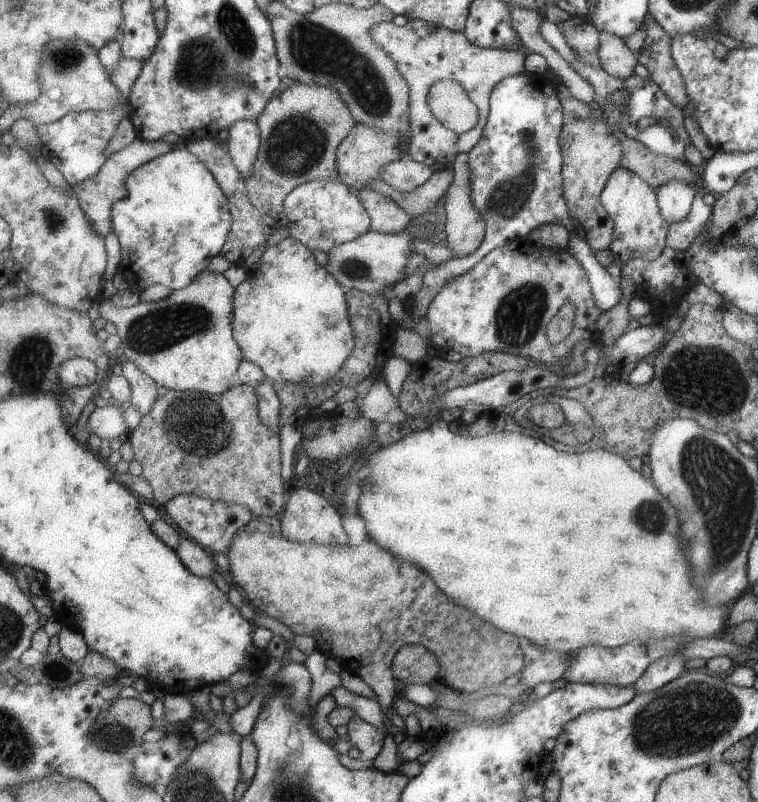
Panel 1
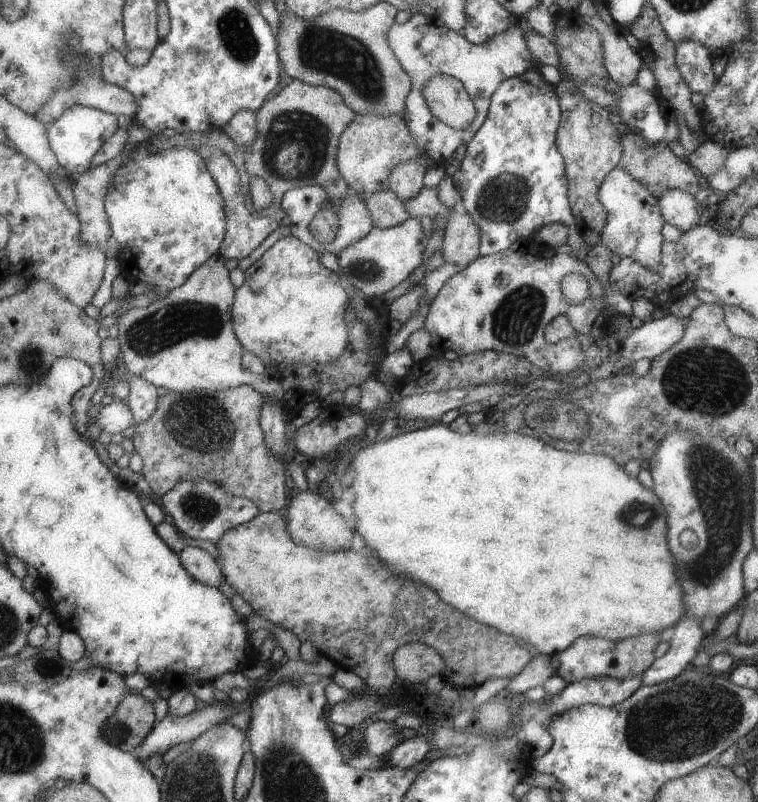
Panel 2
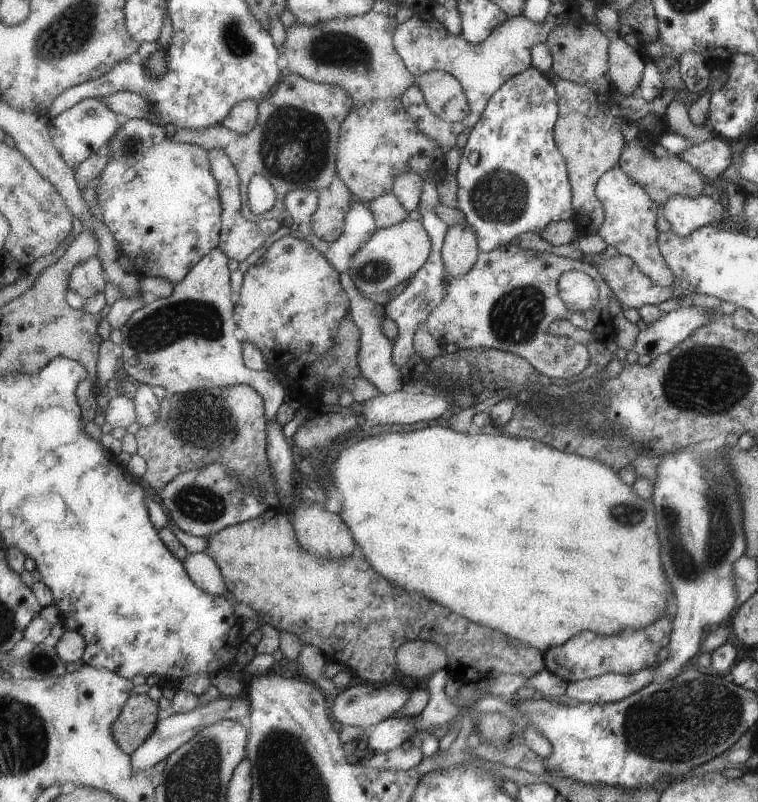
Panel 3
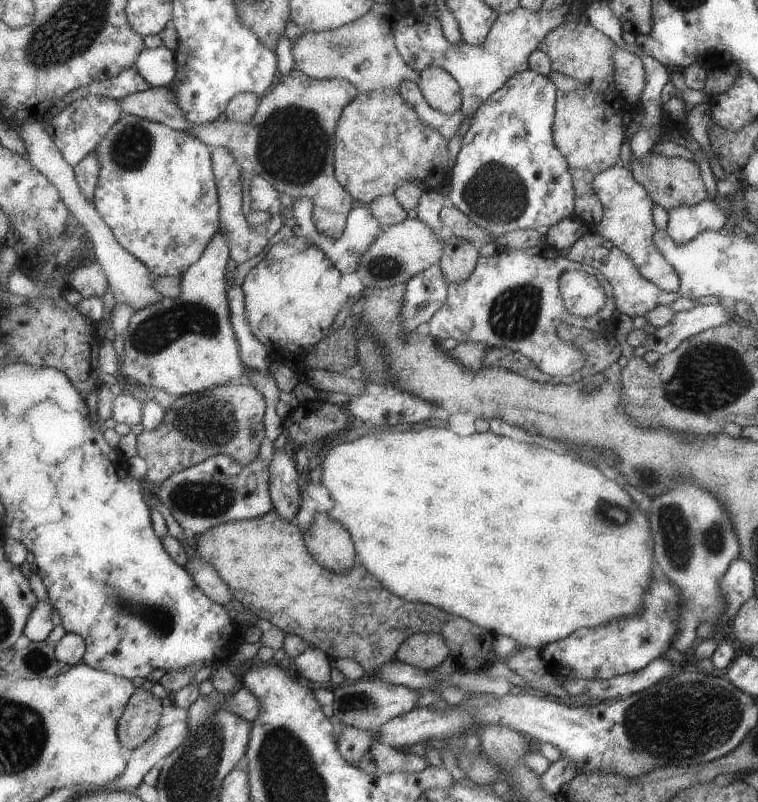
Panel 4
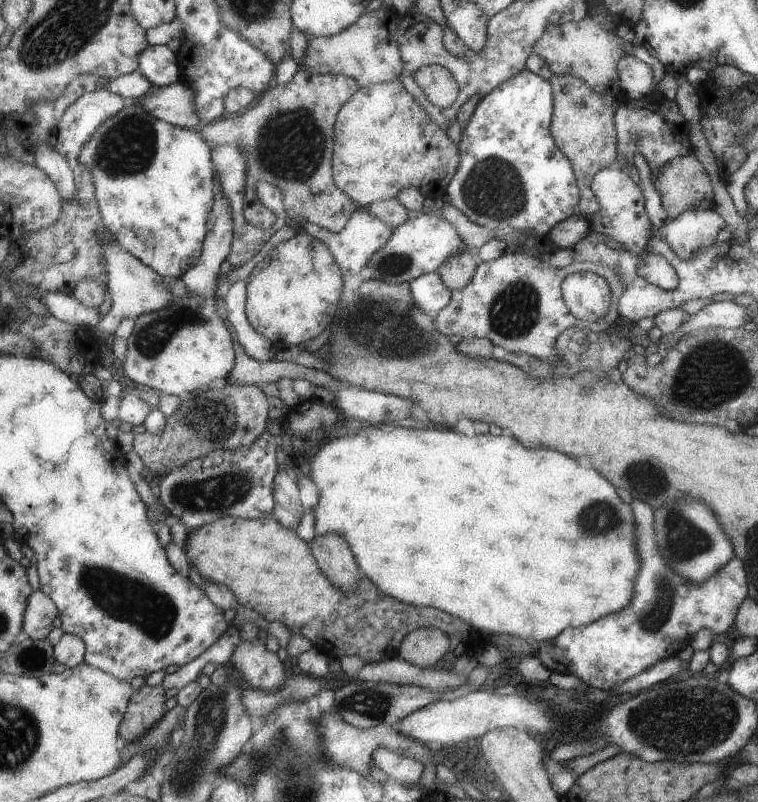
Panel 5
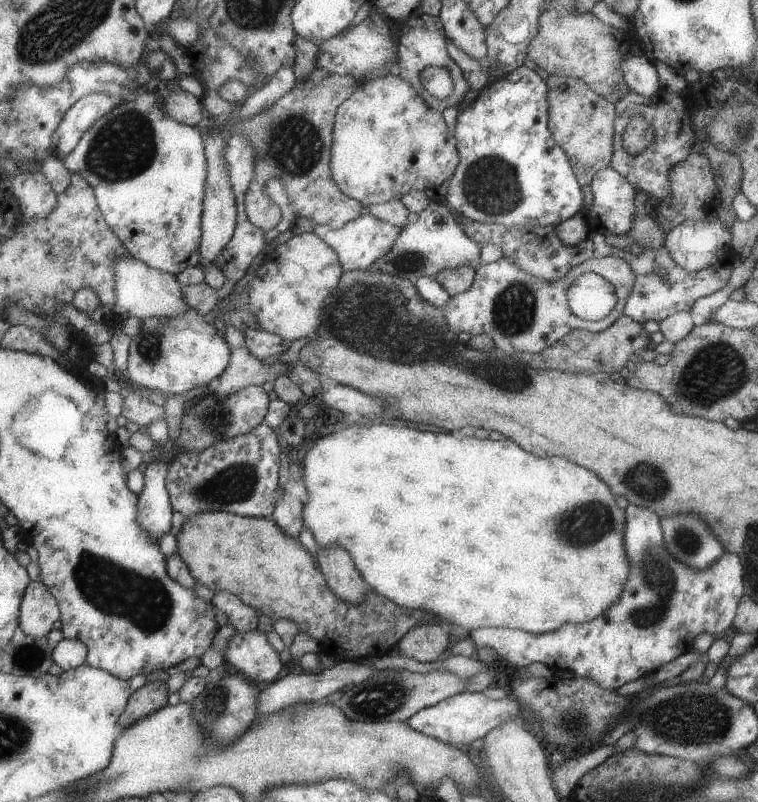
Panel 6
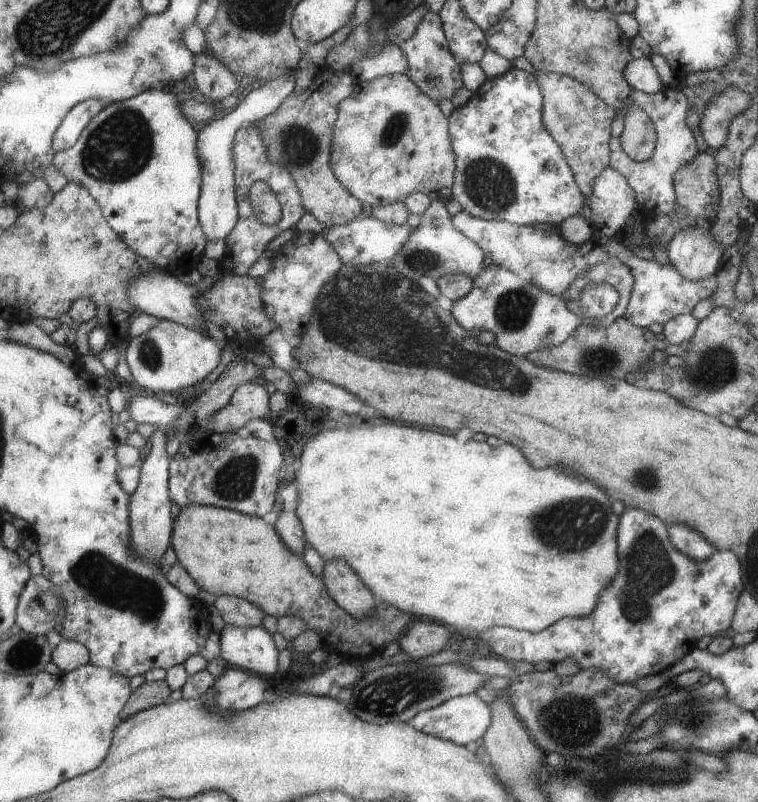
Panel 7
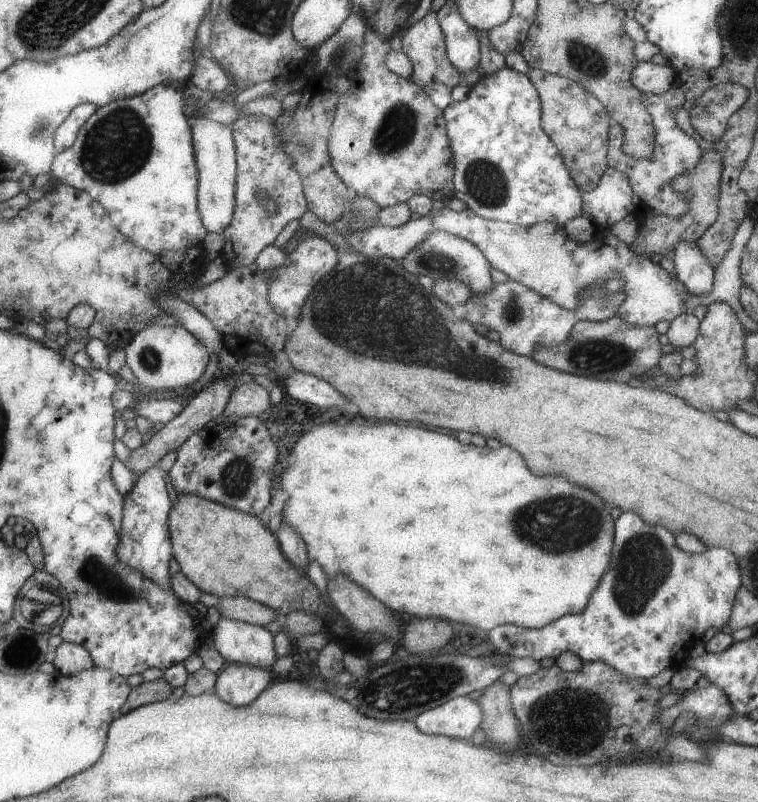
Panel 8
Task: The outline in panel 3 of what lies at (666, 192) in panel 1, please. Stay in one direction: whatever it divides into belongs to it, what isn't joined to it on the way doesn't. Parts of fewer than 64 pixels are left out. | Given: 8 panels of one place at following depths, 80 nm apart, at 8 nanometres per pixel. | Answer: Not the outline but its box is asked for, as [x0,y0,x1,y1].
[660,195,726,238]

